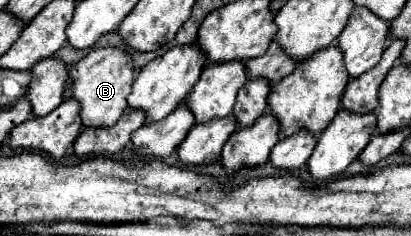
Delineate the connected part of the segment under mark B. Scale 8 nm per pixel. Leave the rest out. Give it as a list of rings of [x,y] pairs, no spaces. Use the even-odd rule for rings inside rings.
[[[93,48],[83,60],[71,66],[71,92],[69,96],[81,104],[83,126],[111,126],[127,108],[127,96],[135,80],[135,68],[131,56],[121,48]]]

